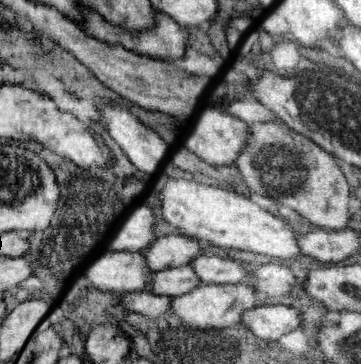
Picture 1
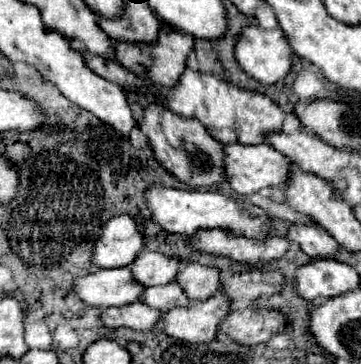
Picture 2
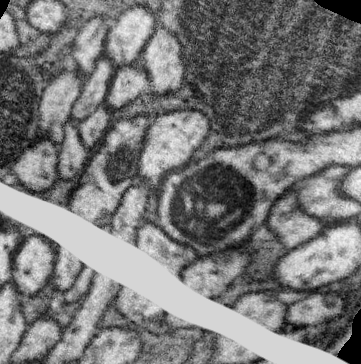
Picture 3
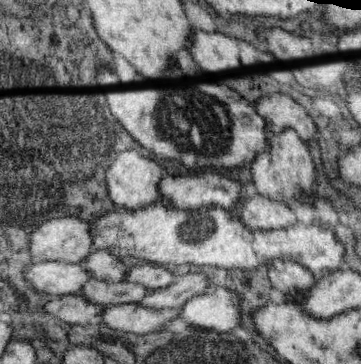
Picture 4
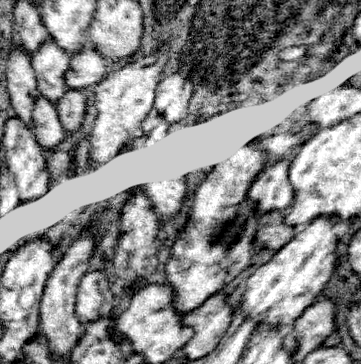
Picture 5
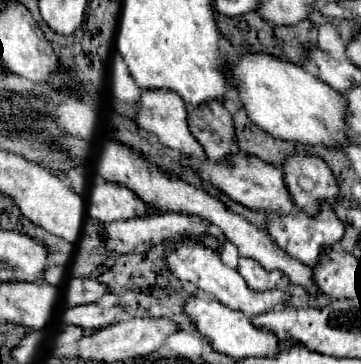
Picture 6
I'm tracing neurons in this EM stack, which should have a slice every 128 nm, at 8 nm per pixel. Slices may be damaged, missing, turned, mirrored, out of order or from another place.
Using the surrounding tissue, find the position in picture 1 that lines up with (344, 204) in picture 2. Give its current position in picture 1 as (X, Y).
(343, 203)

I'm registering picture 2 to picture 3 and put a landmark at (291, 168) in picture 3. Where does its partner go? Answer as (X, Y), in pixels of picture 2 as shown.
(136, 85)

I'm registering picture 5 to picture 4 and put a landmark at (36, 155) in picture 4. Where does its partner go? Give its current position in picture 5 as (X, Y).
(193, 37)

